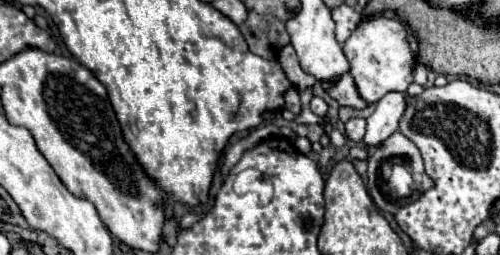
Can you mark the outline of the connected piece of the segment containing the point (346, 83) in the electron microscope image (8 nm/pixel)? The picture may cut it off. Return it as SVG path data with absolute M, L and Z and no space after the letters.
M343 73L339 79L329 81L329 83L321 81L321 85L327 91L327 95L333 97L339 105L349 105L349 107L355 107L355 109L363 109L365 105L369 105L367 101L363 101L359 97L351 73Z

